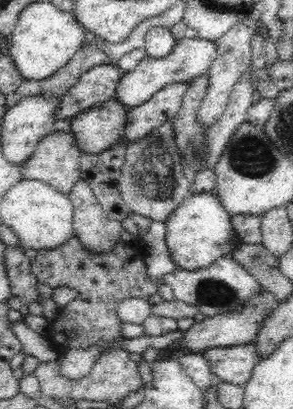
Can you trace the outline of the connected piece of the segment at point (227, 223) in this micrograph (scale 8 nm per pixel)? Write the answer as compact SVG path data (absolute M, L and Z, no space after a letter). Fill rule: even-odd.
M215 189L187 195L185 200L165 220L167 247L178 268L208 268L219 257L233 254L239 240L231 218L231 213L225 209L219 199L219 193Z

